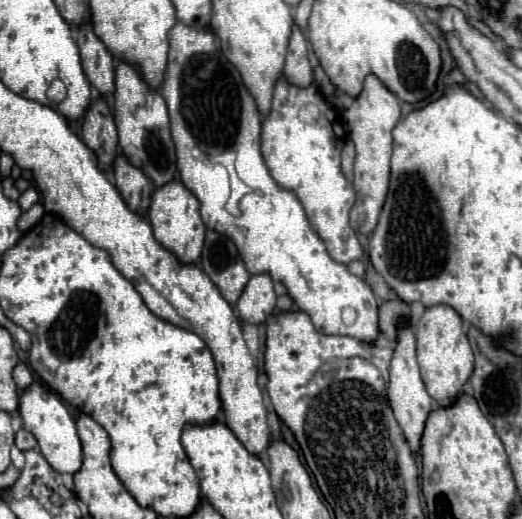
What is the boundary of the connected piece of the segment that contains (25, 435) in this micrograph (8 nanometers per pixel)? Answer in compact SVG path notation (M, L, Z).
M20 429L20 431L16 433L16 447L18 447L20 451L30 451L30 449L34 449L34 447L36 447L34 435L28 433L26 429Z

